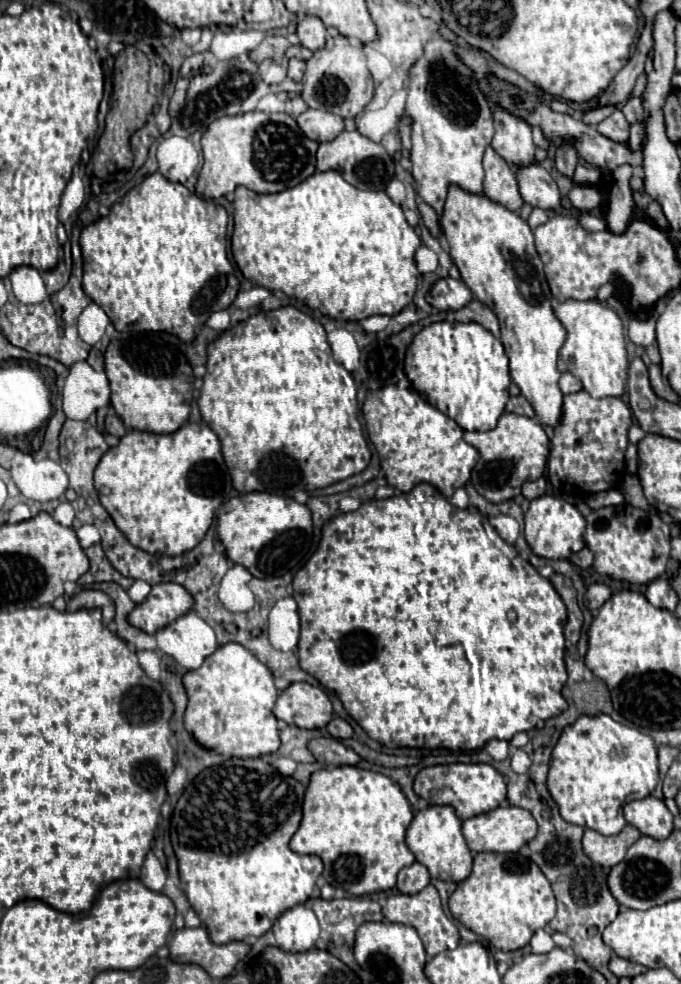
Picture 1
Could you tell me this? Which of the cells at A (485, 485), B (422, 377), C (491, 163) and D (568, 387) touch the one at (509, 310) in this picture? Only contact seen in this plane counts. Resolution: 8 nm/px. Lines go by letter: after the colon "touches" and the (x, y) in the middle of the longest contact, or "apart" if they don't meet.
A: touches (538, 421)
B: touches (507, 357)
C: touches (499, 203)
D: touches (559, 386)

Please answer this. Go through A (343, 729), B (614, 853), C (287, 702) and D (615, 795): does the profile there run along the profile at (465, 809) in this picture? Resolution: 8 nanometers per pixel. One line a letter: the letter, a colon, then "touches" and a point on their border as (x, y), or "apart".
A: apart
B: apart
C: apart
D: apart

